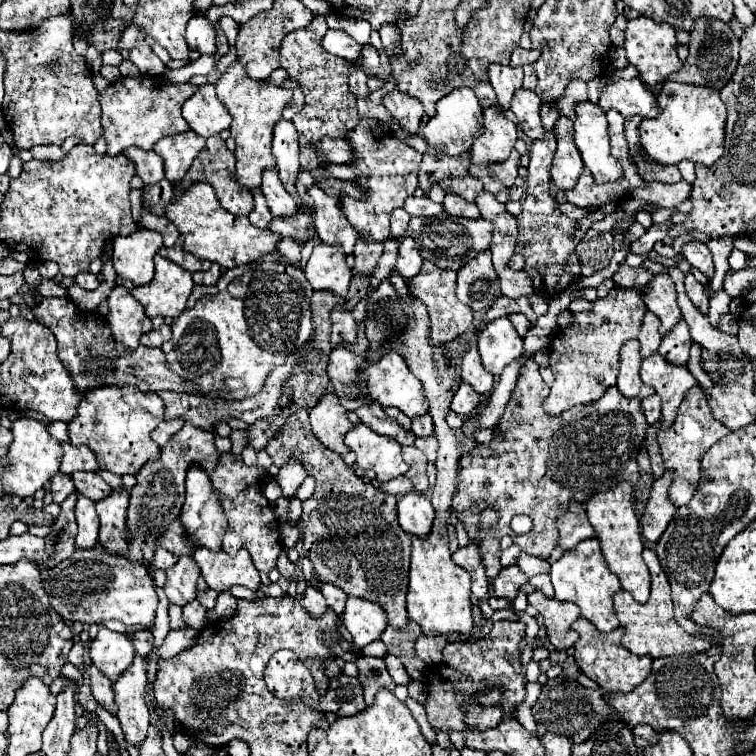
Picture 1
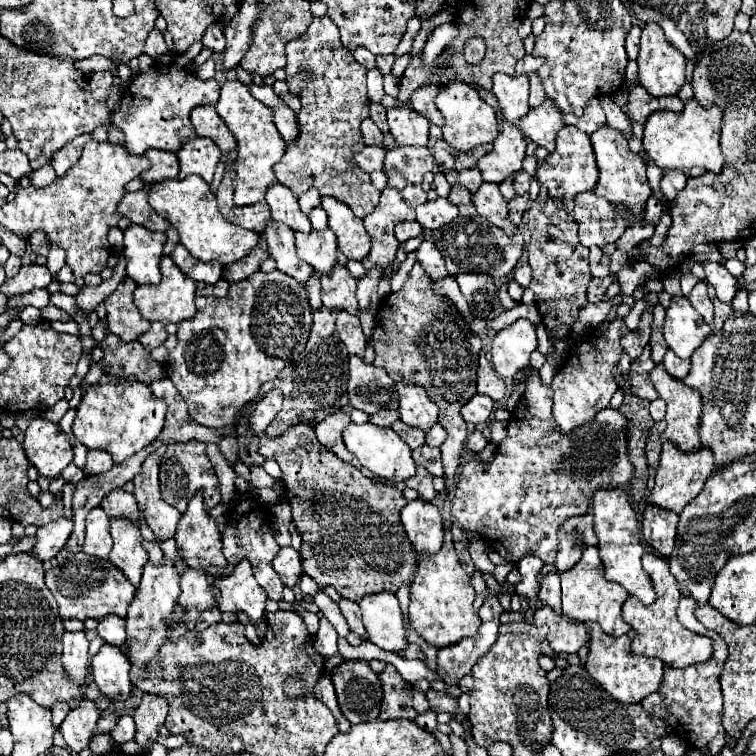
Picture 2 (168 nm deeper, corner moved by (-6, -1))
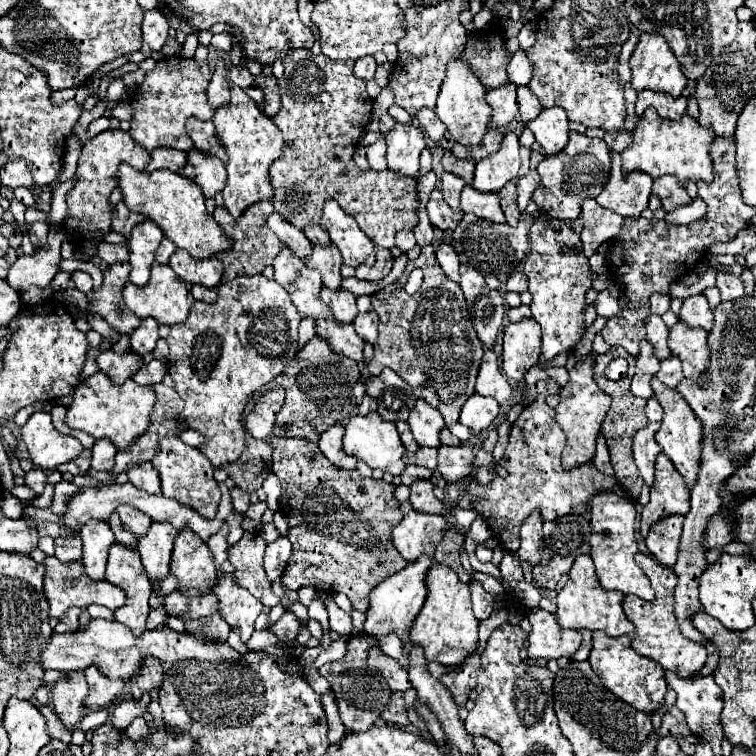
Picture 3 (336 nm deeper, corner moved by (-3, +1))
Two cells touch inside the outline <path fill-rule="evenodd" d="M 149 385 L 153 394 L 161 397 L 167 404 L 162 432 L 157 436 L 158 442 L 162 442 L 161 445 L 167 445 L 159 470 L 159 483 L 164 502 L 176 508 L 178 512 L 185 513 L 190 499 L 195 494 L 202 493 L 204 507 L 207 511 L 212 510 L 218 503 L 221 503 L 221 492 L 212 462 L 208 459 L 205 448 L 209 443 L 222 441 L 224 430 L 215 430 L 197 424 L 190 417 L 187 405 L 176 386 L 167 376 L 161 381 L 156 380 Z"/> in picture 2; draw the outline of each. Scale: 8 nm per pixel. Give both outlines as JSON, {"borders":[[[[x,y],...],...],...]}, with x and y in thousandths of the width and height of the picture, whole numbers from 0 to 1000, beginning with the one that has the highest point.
{"borders":[[[[218,497],[213,504],[206,503],[197,509],[202,521],[221,534],[214,571],[208,577],[213,589],[249,586],[251,582],[272,589],[294,583],[296,569],[270,565],[251,552],[247,536],[226,501]]],[[[251,582],[249,586],[224,587],[214,603],[210,622],[213,655],[217,664],[233,672],[238,679],[246,677],[249,664],[261,652],[267,652],[270,671],[274,676],[292,665],[290,638],[280,611],[271,598],[272,590],[271,586],[261,585],[261,582]]]]}

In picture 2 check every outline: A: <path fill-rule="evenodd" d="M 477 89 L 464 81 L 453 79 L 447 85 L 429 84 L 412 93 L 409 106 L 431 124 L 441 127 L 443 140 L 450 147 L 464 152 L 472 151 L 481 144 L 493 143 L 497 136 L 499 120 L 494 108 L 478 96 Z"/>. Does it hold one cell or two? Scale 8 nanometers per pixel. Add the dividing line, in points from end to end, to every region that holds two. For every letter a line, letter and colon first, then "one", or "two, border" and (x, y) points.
A: two, border (444, 86), (434, 98), (435, 107), (440, 112), (444, 121), (440, 126)

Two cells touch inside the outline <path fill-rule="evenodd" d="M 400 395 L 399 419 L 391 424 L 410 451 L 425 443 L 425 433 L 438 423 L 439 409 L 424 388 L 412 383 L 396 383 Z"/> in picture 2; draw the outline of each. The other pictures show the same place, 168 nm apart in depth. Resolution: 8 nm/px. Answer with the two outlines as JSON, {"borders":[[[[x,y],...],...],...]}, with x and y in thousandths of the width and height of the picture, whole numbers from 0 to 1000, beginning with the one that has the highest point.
{"borders":[[[[524,507],[524,512],[529,522],[528,556],[558,573],[566,573],[579,560],[579,537],[558,512],[549,512],[545,507]]],[[[528,554],[519,560],[517,565],[524,570],[524,574],[534,582],[537,589],[542,593],[542,597],[548,597],[550,593],[558,591],[562,586],[562,573],[558,573],[553,566],[541,565]]]]}

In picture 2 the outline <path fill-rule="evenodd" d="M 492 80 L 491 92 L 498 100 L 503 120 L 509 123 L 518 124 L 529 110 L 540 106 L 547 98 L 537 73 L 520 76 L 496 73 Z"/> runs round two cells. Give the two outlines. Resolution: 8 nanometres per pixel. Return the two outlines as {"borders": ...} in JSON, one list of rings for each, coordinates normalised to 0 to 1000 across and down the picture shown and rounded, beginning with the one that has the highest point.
{"borders":[[[[656,97],[651,106],[649,122],[659,132],[659,140],[667,153],[665,159],[685,164],[687,159],[702,146],[700,142],[700,103],[697,99],[671,101],[667,97]]],[[[704,97],[697,99],[697,102],[700,103],[700,142],[704,144],[718,138],[720,131],[724,128],[710,97]]]]}

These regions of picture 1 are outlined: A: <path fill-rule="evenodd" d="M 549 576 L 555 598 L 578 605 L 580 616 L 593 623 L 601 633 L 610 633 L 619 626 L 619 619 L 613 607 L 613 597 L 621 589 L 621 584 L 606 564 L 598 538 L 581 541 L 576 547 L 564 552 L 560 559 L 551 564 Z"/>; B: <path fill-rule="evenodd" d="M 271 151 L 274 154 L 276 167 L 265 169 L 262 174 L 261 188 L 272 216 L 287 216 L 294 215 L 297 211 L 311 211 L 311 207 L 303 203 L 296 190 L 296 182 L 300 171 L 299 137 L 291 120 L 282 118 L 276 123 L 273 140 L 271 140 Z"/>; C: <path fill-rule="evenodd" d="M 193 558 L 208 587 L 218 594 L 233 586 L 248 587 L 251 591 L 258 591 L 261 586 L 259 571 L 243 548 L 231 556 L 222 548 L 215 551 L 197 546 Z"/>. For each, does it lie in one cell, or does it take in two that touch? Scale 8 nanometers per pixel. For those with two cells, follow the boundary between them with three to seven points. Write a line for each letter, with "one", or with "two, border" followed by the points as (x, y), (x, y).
A: one
B: two, border (276, 167), (282, 186), (289, 193), (299, 210)
C: one

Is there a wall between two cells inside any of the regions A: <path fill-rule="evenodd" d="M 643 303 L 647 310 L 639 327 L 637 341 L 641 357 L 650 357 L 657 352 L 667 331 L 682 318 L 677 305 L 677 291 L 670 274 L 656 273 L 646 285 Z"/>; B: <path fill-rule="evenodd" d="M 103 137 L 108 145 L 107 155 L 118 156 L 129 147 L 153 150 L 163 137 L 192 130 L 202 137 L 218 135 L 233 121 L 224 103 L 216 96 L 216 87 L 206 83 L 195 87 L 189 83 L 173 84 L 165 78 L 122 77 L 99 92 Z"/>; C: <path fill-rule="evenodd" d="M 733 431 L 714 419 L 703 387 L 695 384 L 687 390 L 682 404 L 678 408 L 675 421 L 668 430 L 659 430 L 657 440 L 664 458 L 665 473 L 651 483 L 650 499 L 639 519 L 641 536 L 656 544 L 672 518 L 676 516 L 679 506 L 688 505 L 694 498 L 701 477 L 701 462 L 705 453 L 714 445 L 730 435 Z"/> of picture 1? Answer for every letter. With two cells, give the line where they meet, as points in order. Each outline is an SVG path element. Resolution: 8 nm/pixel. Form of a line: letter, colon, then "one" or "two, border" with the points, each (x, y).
A: two, border (647, 310), (650, 310), (658, 317), (660, 322), (658, 329), (662, 336)
B: two, border (197, 87), (181, 107), (181, 115), (190, 129)
C: two, border (665, 470), (669, 469), (672, 472), (668, 496), (678, 506)

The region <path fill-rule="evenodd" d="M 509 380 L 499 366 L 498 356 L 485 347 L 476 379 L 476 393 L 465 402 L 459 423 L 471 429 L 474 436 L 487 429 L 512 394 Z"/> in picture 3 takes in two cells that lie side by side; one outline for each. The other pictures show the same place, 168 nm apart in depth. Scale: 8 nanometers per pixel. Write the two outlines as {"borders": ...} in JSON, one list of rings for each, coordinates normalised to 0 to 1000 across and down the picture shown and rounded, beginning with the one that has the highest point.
{"borders":[[[[642,459],[630,501],[630,521],[649,525],[660,536],[668,536],[677,521],[673,503],[660,484],[659,471],[648,459]]],[[[626,520],[608,545],[607,560],[623,567],[627,577],[644,567],[661,548],[661,536],[649,525]]]]}

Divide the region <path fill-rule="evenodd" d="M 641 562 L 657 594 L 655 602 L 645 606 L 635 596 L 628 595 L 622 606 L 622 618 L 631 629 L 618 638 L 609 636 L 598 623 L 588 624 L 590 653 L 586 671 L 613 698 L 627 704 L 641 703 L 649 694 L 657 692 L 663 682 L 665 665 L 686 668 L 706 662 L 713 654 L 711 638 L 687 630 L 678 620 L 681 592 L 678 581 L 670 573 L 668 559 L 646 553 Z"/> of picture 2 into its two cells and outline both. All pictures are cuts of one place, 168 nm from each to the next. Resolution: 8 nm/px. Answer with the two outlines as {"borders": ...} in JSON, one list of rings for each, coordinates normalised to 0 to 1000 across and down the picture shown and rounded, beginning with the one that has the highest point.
{"borders":[[[[854,731],[849,734],[848,743],[852,755],[860,762],[869,790],[862,800],[853,802],[840,788],[831,787],[823,802],[823,817],[841,836],[835,853],[836,862],[840,866],[873,872],[880,880],[890,884],[907,884],[934,876],[943,865],[942,847],[930,839],[919,839],[909,833],[898,823],[896,806],[901,783],[897,769],[886,758],[884,739]]],[[[779,824],[779,858],[774,884],[778,892],[790,899],[811,923],[829,931],[848,930],[858,918],[869,915],[877,902],[878,876],[864,869],[840,866],[836,849],[841,836],[833,832],[817,844],[806,841],[791,824]]]]}

